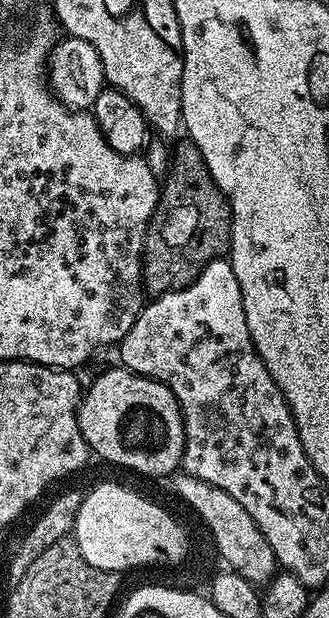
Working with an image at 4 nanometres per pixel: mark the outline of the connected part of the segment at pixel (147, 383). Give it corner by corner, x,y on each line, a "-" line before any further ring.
104,370
92,383
87,383
80,399
80,408
76,411
82,436
89,451
124,470
133,470
136,474
149,474
160,478
163,474
172,476
181,469
184,460
184,421
181,418
180,405
170,392
170,388
161,382
155,382
133,370

